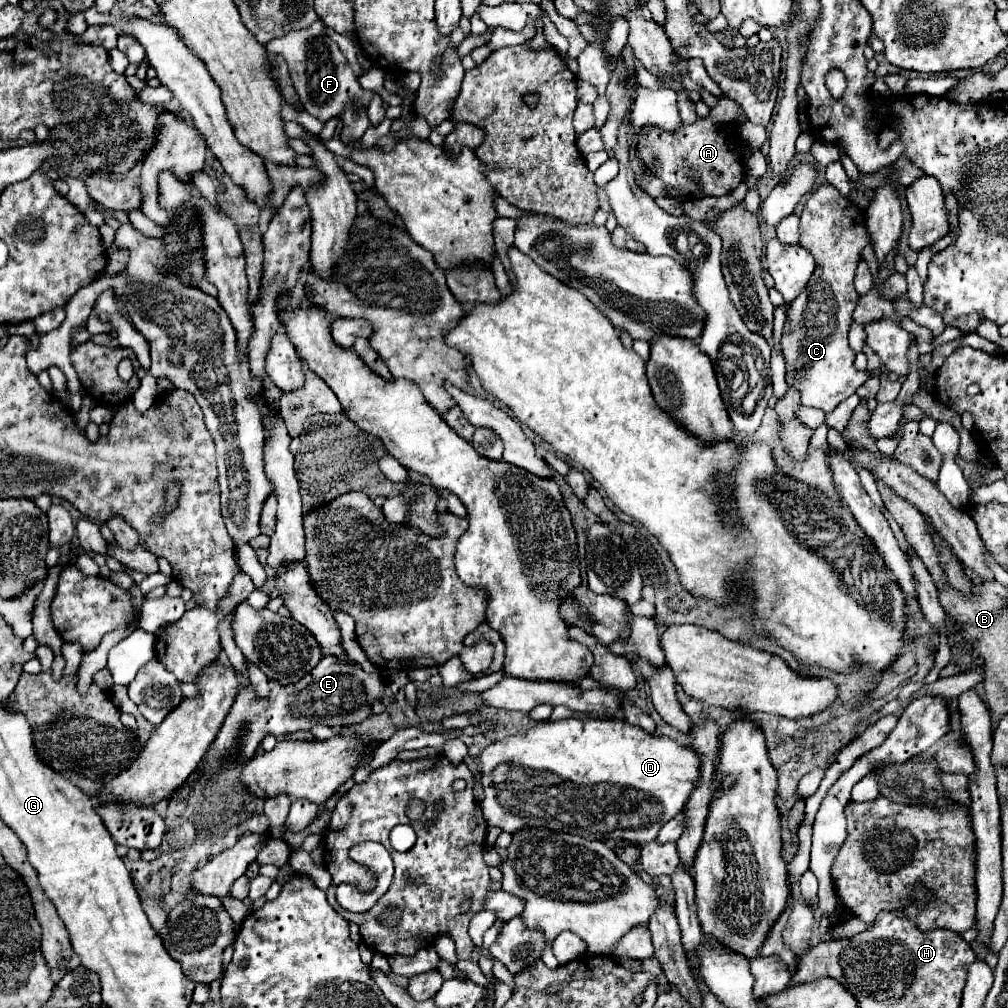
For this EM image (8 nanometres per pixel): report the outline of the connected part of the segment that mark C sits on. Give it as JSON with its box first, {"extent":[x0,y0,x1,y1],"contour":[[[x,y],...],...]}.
{"extent":[781,184,871,414],"contour":[[[823,184],[809,194],[801,214],[799,232],[799,244],[815,258],[815,272],[807,290],[791,302],[789,330],[785,326],[781,346],[789,364],[787,382],[801,390],[801,404],[815,406],[829,414],[839,402],[855,394],[855,390],[871,378],[869,372],[857,372],[853,368],[855,352],[847,344],[851,314],[859,302],[853,276],[861,260],[861,252],[869,244],[865,212],[859,210],[849,196],[839,194],[835,186]]]}

